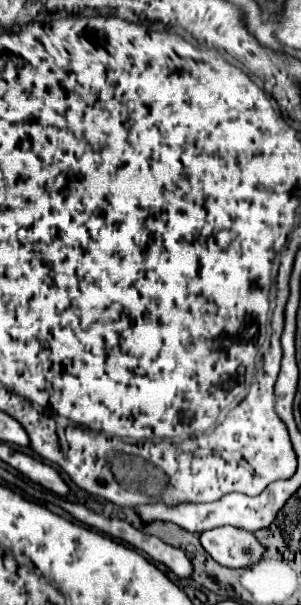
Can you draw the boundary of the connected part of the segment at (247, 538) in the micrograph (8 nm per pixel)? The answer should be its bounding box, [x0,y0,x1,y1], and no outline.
[200,527,264,569]

